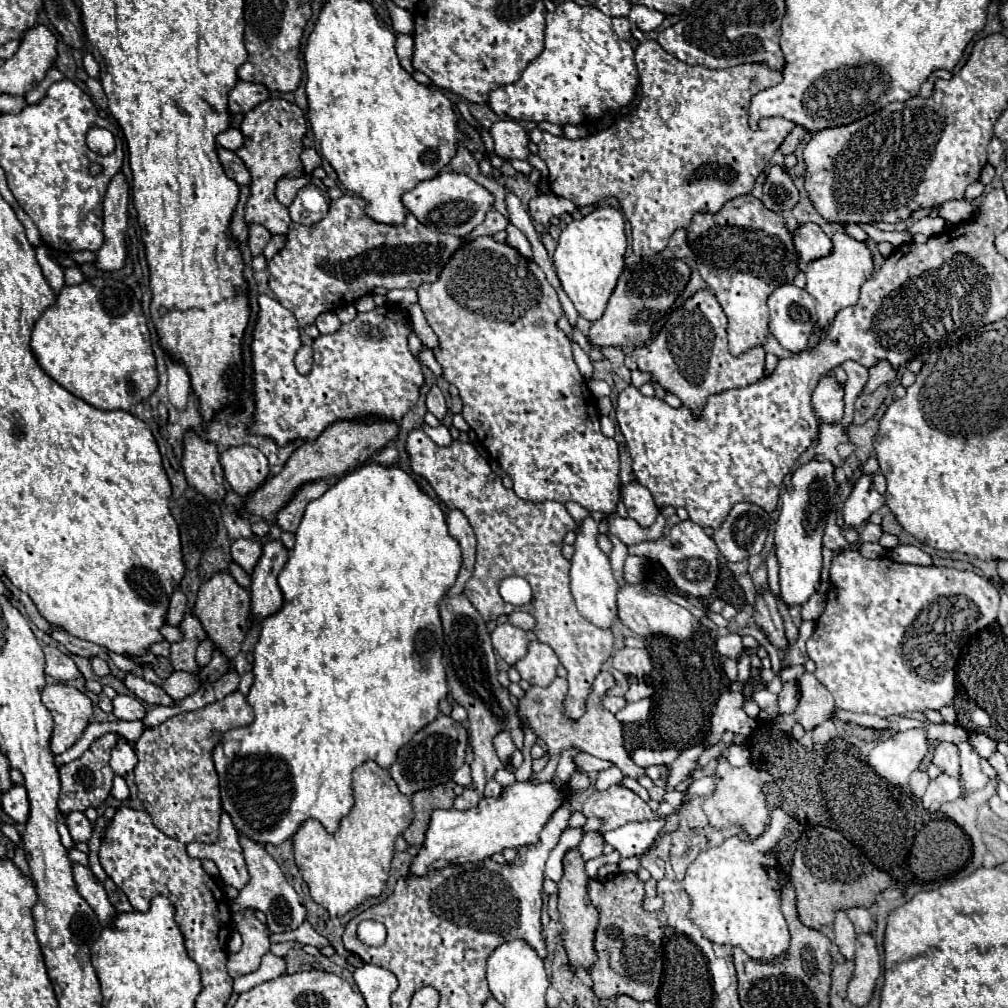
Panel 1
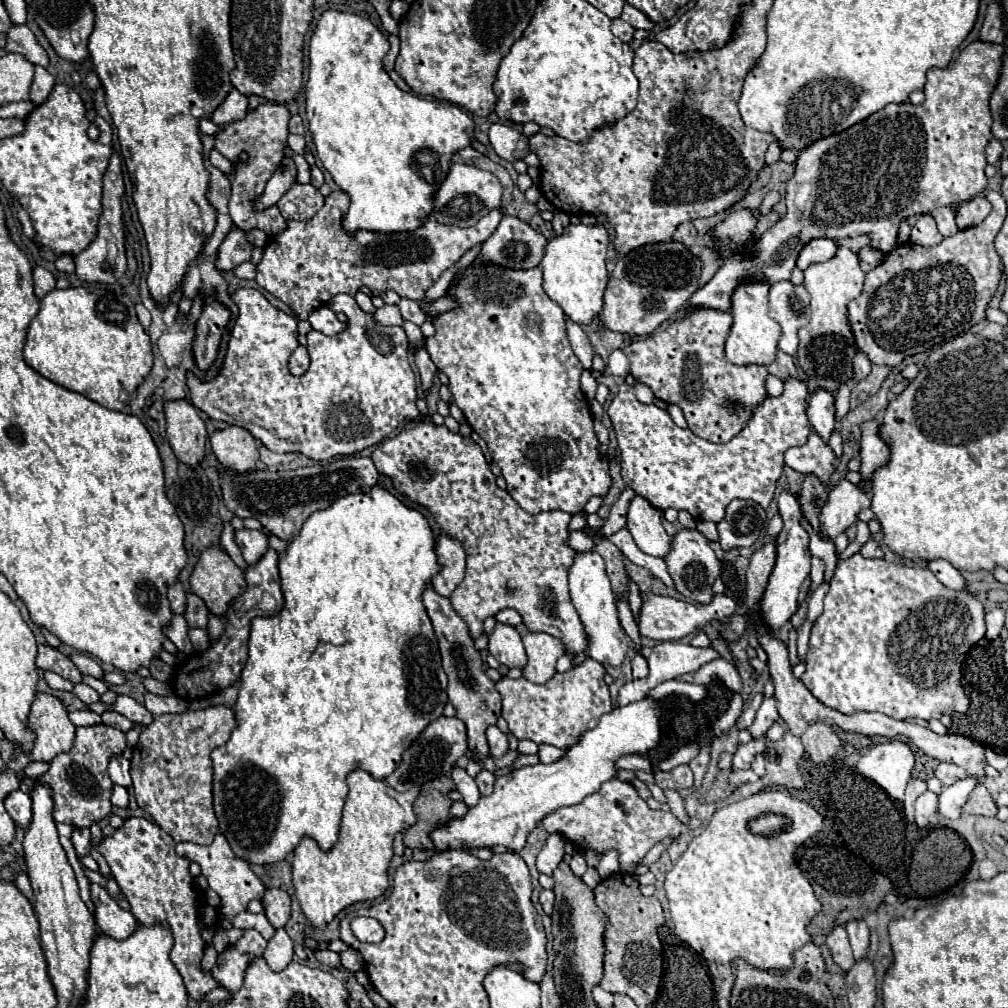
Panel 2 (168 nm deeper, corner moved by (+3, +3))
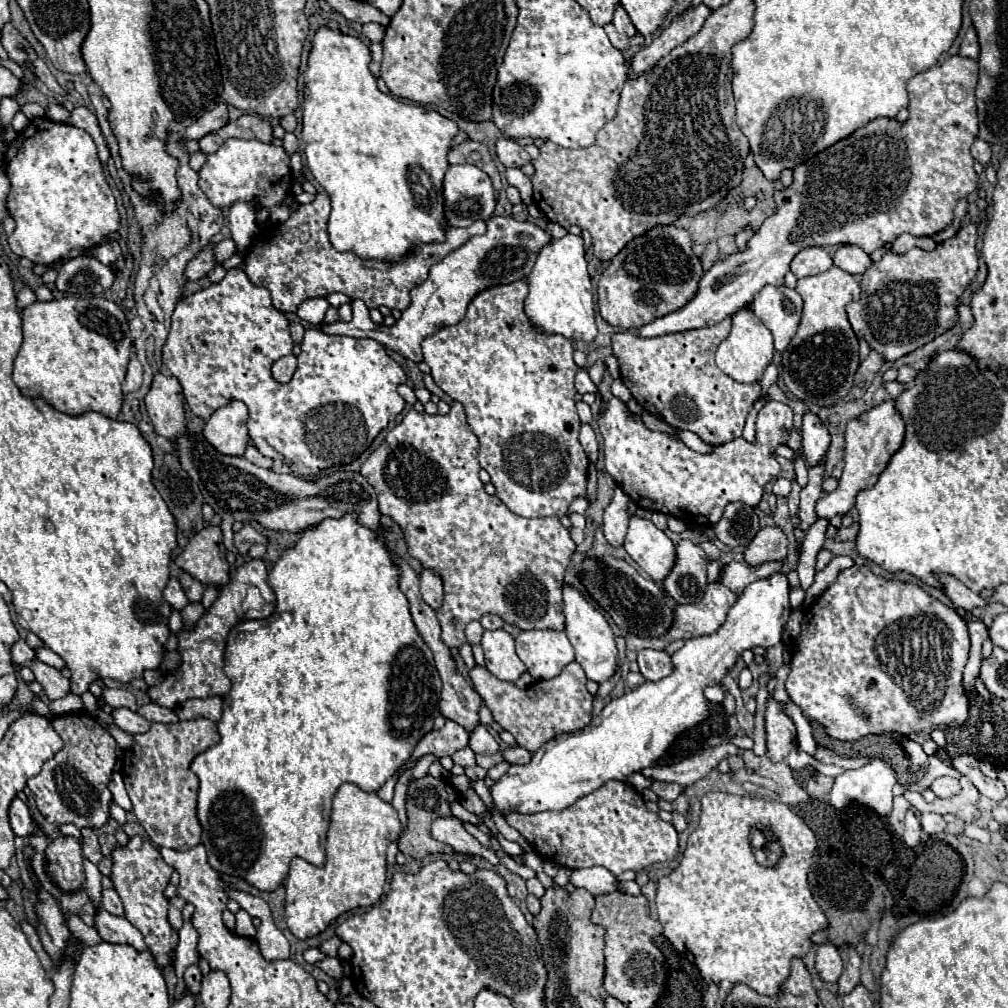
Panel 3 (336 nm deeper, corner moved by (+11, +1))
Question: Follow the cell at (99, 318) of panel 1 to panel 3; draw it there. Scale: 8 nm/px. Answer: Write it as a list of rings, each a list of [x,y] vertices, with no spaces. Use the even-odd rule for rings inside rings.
[[[104,296],[34,302],[22,310],[22,330],[24,342],[14,360],[14,382],[26,396],[42,396],[72,416],[88,410],[108,418],[118,416],[132,338],[126,316],[116,302]]]

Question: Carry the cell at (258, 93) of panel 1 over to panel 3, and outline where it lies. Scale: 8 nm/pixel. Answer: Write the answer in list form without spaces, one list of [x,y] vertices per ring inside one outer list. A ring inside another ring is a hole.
[[[220,102],[214,110],[208,110],[204,116],[200,116],[192,126],[186,128],[184,138],[186,140],[194,140],[194,138],[202,138],[204,134],[216,132],[218,128],[222,128],[228,122],[228,104]]]

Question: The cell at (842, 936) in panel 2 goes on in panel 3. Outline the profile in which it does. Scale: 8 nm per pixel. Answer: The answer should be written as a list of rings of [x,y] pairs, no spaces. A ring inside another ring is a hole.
[[[832,942],[818,946],[818,950],[816,950],[816,970],[818,970],[822,980],[838,982],[838,978],[842,974],[842,958],[840,958],[840,950]]]

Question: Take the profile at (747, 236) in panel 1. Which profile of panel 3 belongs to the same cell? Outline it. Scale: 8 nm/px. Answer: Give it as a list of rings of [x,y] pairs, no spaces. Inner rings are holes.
[[[748,306],[740,308],[734,316],[732,316],[732,330],[728,334],[728,338],[718,346],[716,350],[716,364],[718,368],[728,374],[732,380],[736,382],[758,382],[766,370],[766,366],[770,364],[770,360],[774,358],[774,342],[772,342],[772,332],[752,314],[752,310]]]

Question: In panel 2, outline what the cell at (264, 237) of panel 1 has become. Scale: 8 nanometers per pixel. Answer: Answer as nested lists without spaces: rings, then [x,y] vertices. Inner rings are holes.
[[[232,230],[218,248],[216,268],[218,270],[234,270],[238,264],[250,260],[250,254],[252,254],[252,246],[248,244],[248,240],[244,240],[244,232]]]

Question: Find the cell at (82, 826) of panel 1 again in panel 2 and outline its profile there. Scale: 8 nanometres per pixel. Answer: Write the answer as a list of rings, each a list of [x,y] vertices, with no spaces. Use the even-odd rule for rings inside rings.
[[[76,828],[72,832],[72,844],[74,844],[76,854],[80,858],[88,856],[90,854],[90,832],[88,832],[88,828]]]

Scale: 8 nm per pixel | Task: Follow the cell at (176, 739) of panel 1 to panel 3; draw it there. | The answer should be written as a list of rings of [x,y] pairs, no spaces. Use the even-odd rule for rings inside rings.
[[[194,718],[174,724],[152,722],[150,730],[136,734],[132,746],[124,752],[122,776],[134,804],[132,810],[154,846],[186,852],[200,844],[202,830],[196,818],[198,778],[192,774],[190,764],[200,752],[216,746],[218,742],[220,734],[216,722],[208,718]]]

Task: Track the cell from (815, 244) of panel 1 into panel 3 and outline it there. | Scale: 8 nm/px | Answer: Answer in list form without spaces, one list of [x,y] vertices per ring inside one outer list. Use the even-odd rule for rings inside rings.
[[[812,246],[812,248],[804,248],[802,252],[798,252],[790,264],[790,270],[796,278],[804,278],[804,276],[812,276],[812,274],[820,274],[832,268],[832,258],[830,254],[820,248],[820,246]]]

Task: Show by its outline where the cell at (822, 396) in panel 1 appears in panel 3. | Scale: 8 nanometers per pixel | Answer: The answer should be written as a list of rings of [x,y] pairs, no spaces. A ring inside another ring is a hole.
[[[806,412],[802,422],[802,454],[806,464],[818,464],[830,446],[830,434],[826,426],[820,422],[818,414]]]

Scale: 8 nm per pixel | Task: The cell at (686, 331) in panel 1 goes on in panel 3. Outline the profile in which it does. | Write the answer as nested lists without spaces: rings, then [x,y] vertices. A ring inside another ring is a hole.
[[[730,318],[714,326],[642,338],[634,332],[612,336],[614,356],[620,362],[620,378],[636,402],[672,428],[698,434],[706,444],[718,446],[742,436],[746,418],[762,394],[760,382],[740,384],[726,376],[714,362],[718,344],[730,334]]]

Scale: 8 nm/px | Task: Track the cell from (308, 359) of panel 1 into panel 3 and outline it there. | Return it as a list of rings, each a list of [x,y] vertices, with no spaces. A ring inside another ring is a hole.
[[[288,354],[288,356],[280,358],[278,362],[274,362],[274,366],[272,366],[274,380],[278,380],[278,382],[290,382],[292,376],[294,376],[294,372],[296,372],[296,364],[298,364],[298,360],[296,360],[294,354]]]

